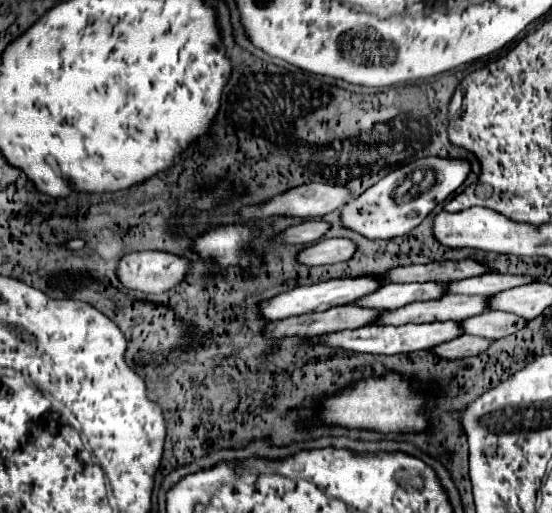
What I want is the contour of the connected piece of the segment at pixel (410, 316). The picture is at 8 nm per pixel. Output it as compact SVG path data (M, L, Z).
M445 295L433 301L417 301L399 309L383 311L371 325L405 325L433 321L463 321L487 309L487 297Z

